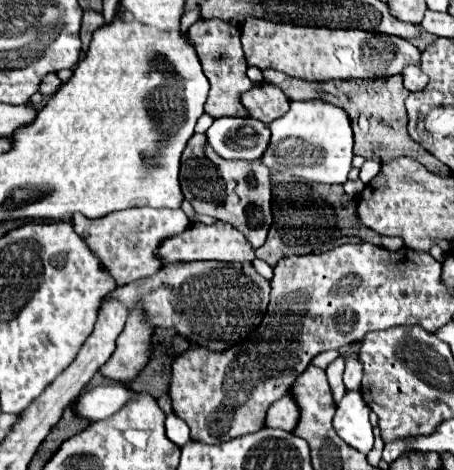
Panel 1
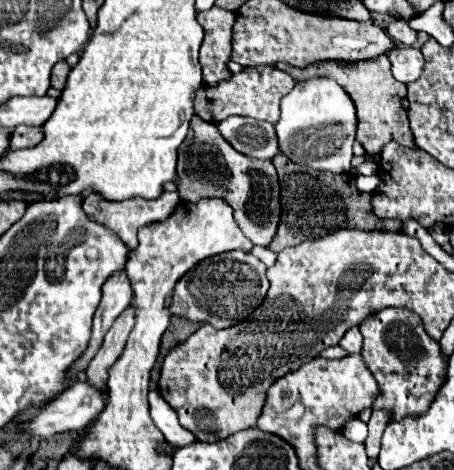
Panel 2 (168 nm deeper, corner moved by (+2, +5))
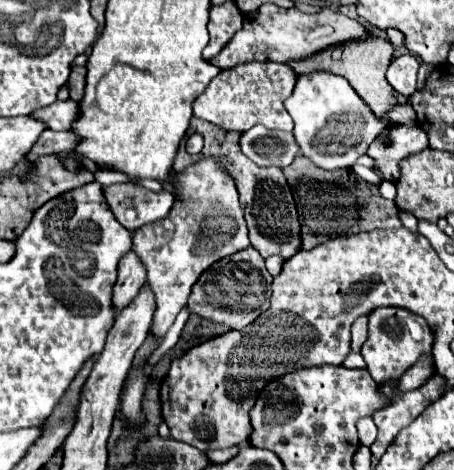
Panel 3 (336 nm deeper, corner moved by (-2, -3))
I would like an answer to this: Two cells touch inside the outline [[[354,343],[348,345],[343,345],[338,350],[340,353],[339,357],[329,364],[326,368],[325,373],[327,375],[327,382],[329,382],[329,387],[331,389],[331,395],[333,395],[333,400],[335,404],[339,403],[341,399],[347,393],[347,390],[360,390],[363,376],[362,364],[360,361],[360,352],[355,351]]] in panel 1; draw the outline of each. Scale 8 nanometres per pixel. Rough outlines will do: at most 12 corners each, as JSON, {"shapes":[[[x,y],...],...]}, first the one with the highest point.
{"shapes":[[[354,343],[338,350],[345,359],[344,385],[360,390],[363,376],[360,352]],[[341,354],[325,373],[335,404],[347,393]]]}

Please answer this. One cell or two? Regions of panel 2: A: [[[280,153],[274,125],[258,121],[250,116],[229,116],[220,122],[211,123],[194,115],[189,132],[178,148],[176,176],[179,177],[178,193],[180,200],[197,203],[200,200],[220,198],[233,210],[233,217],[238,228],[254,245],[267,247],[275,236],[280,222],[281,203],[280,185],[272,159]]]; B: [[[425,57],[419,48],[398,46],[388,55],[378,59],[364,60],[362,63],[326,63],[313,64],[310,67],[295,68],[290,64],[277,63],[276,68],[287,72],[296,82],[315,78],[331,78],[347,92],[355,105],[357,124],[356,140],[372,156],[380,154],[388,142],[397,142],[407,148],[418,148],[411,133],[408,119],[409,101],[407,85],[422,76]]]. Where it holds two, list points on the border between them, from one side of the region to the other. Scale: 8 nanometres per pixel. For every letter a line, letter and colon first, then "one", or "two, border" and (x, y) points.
A: two, border (216, 123), (215, 129), (218, 133), (238, 151), (250, 157), (271, 160)
B: two, border (388, 55), (392, 75), (406, 85)

